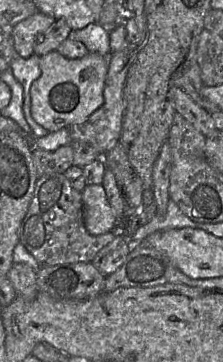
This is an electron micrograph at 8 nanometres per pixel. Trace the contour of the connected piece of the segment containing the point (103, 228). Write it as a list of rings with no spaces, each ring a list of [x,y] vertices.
[[[86,185],[81,193],[87,231],[93,236],[118,232],[118,220],[108,202],[103,185]]]

